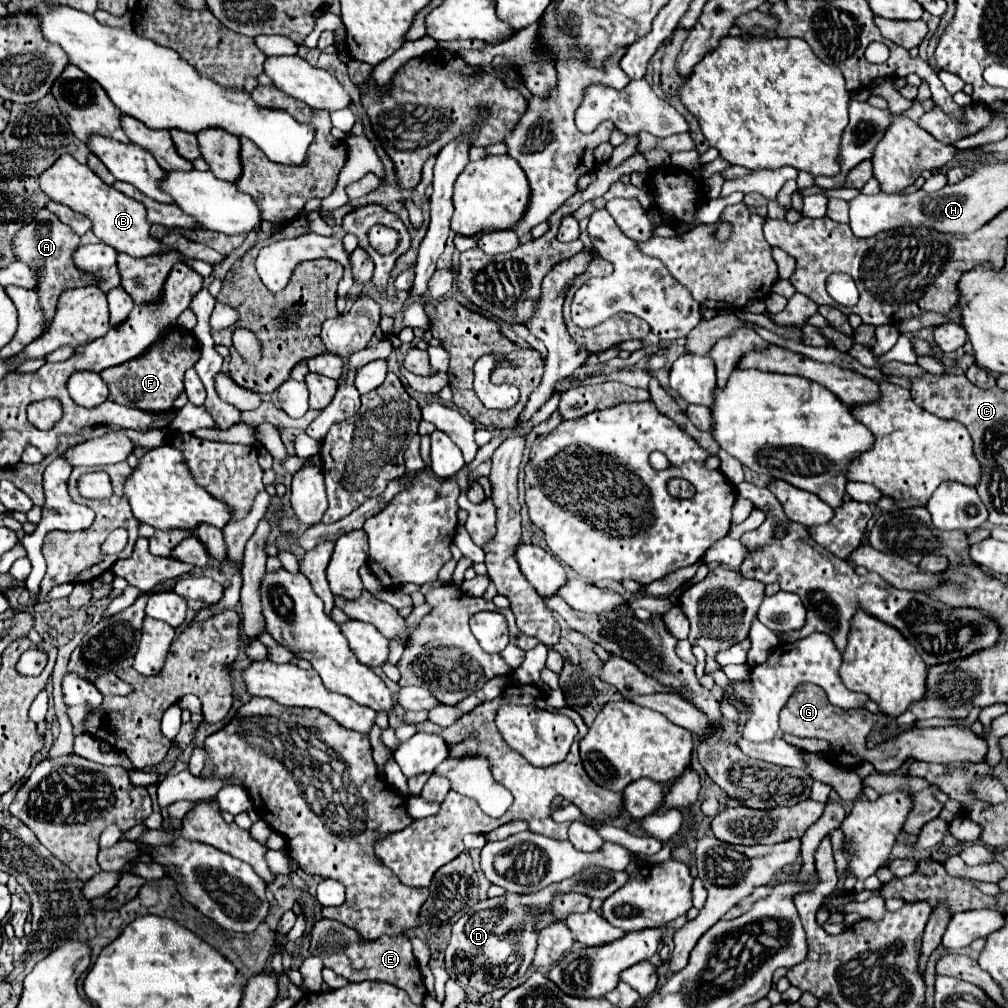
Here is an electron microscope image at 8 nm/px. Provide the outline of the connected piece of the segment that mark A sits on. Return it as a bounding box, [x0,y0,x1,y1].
[12,208,100,324]

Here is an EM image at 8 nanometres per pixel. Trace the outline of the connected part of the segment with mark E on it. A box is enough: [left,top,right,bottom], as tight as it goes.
[310,918,426,1004]

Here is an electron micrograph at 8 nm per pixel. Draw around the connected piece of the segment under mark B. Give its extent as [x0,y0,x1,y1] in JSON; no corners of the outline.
[40,154,170,258]

